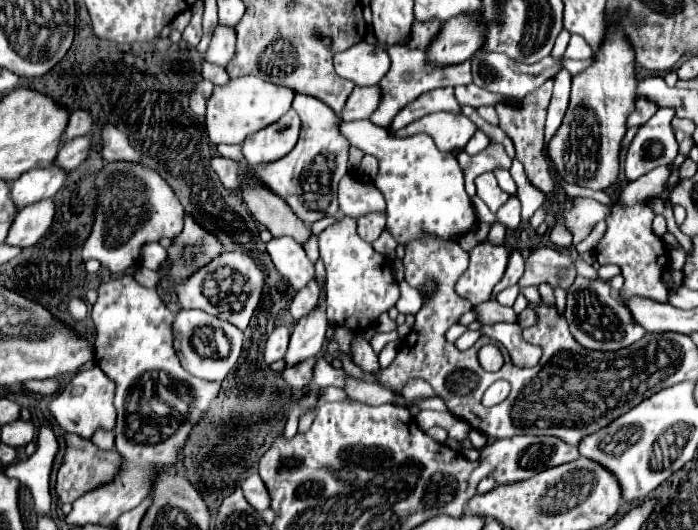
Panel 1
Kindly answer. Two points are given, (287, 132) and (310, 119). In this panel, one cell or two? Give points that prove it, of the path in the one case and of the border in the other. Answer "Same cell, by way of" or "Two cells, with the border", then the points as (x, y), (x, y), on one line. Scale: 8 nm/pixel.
Two cells, with the border (254, 166), (278, 161), (286, 157), (293, 150), (300, 137), (301, 121), (299, 115), (292, 109)

